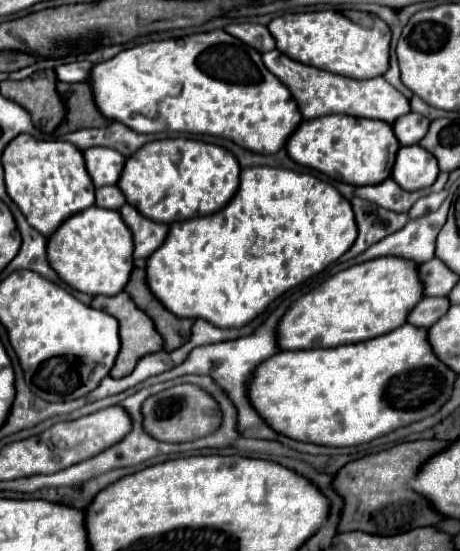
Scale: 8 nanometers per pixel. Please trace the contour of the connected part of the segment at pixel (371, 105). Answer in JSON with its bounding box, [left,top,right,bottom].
[263,49,411,123]

